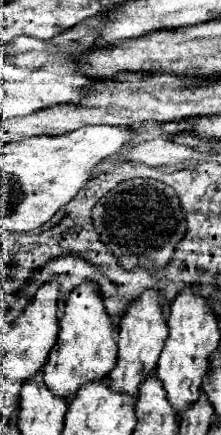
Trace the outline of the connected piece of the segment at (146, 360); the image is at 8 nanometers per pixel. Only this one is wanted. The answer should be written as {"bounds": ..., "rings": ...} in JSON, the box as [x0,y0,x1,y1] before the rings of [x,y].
{"bounds":[108,288,168,396],"rings":[[[148,288],[128,304],[126,314],[122,316],[120,326],[118,326],[120,336],[118,336],[116,366],[108,374],[114,390],[122,390],[122,392],[136,396],[138,384],[144,380],[144,376],[148,376],[156,368],[158,356],[160,356],[164,342],[168,338],[168,326],[166,326],[166,320],[162,316],[160,300],[162,300],[162,292],[158,288]]]}

